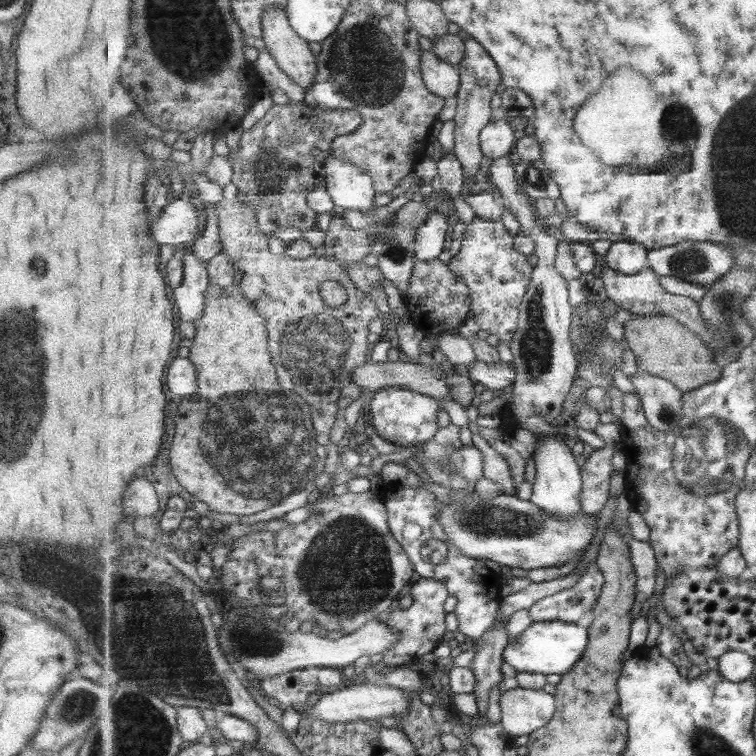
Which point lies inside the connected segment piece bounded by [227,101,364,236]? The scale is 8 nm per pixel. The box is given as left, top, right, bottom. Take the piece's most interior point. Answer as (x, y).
(281, 159)

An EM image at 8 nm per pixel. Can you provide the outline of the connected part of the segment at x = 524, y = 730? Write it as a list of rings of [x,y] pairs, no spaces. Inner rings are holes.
[[[520,687],[502,693],[501,724],[514,736],[525,736],[547,726],[557,712],[554,694]]]

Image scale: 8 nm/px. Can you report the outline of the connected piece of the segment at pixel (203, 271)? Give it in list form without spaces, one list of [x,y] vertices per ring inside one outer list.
[[[194,252],[184,256],[185,280],[173,291],[179,316],[185,322],[194,322],[205,310],[206,294],[210,288],[208,263]]]

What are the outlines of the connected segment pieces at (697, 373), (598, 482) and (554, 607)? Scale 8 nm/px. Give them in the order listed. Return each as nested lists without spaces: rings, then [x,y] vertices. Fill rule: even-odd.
[[[632,313],[623,328],[623,335],[634,353],[638,370],[670,380],[684,393],[722,377],[723,367],[714,361],[713,350],[695,331],[672,316],[641,316]]]
[[[617,445],[596,449],[582,467],[584,487],[582,503],[585,514],[601,512],[611,498],[612,474],[627,467],[627,458]]]
[[[596,565],[569,590],[564,590],[536,602],[529,613],[534,622],[586,623],[602,593],[606,578]]]

